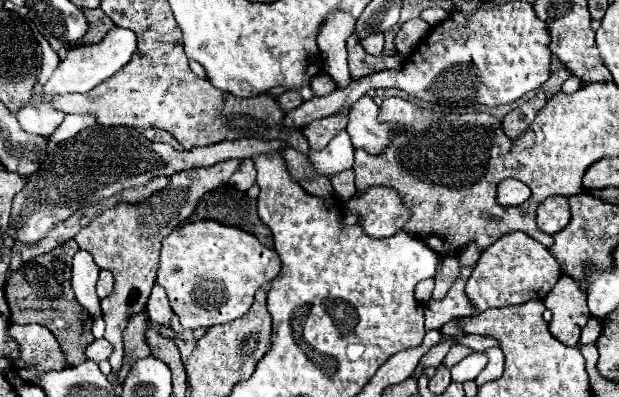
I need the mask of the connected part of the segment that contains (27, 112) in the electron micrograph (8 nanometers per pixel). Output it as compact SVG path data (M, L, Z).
M42 104L42 106L36 106L36 108L32 108L32 106L22 108L16 114L16 118L26 132L48 138L48 134L52 134L52 130L56 130L56 126L64 120L64 114L50 108L48 104Z

